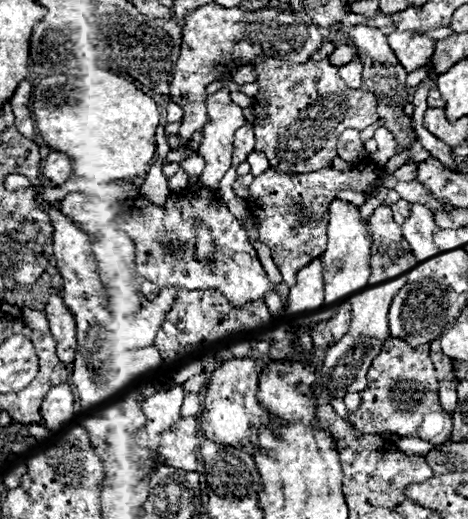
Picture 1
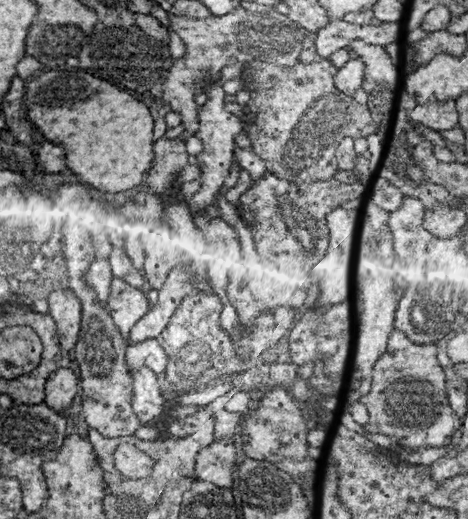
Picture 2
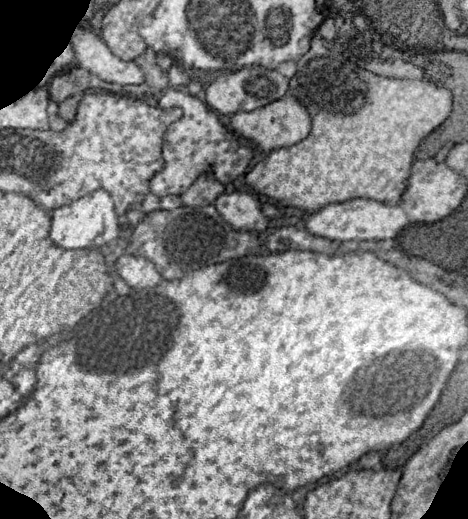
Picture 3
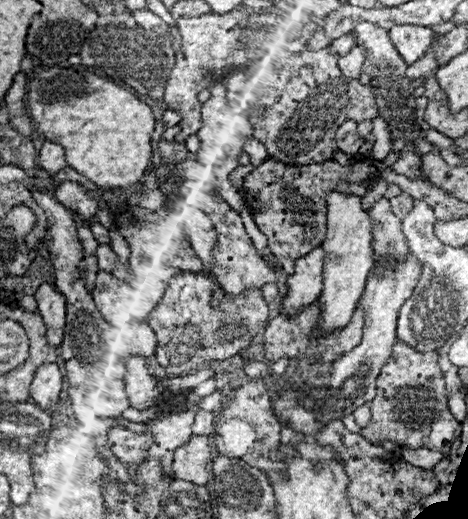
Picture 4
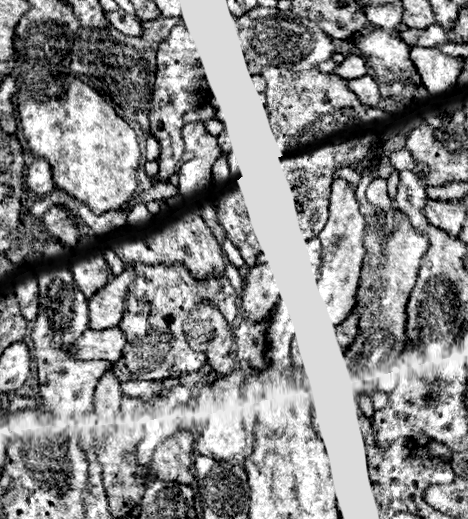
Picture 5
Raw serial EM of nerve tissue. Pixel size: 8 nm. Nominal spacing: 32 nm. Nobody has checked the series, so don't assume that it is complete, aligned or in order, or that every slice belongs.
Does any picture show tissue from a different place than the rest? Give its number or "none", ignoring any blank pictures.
3

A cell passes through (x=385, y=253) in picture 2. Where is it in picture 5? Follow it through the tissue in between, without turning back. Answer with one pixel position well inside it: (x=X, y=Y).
(x=377, y=193)

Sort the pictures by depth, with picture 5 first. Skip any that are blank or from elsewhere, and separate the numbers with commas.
5, 1, 4, 2

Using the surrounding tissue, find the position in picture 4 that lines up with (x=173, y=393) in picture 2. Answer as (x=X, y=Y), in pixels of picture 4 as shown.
(x=165, y=374)

